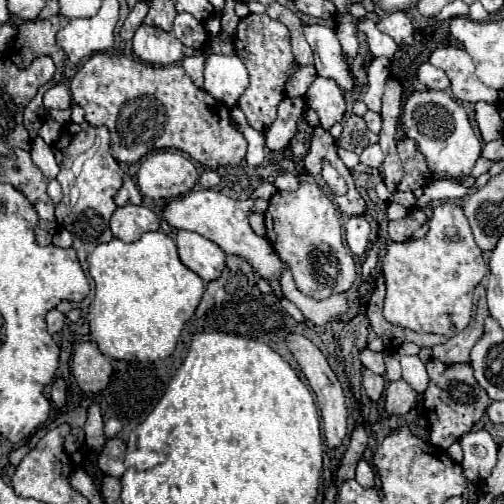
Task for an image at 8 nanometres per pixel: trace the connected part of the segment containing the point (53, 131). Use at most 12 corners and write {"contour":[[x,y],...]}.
{"contour":[[46,119],[40,127],[40,137],[48,145],[60,137],[62,125]]}

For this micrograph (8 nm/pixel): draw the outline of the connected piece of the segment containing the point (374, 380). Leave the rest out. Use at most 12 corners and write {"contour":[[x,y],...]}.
{"contour":[[364,369],[362,387],[370,401],[382,399],[384,377]]}

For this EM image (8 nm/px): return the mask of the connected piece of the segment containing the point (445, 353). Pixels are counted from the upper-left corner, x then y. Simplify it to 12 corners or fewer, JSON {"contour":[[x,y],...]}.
{"contour":[[476,287],[472,331],[450,337],[432,349],[444,365],[470,363],[470,349],[484,333],[486,291]]}

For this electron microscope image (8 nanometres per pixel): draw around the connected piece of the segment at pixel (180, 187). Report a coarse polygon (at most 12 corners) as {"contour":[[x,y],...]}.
{"contour":[[181,151],[142,161],[144,197],[174,199],[196,185],[198,171]]}

